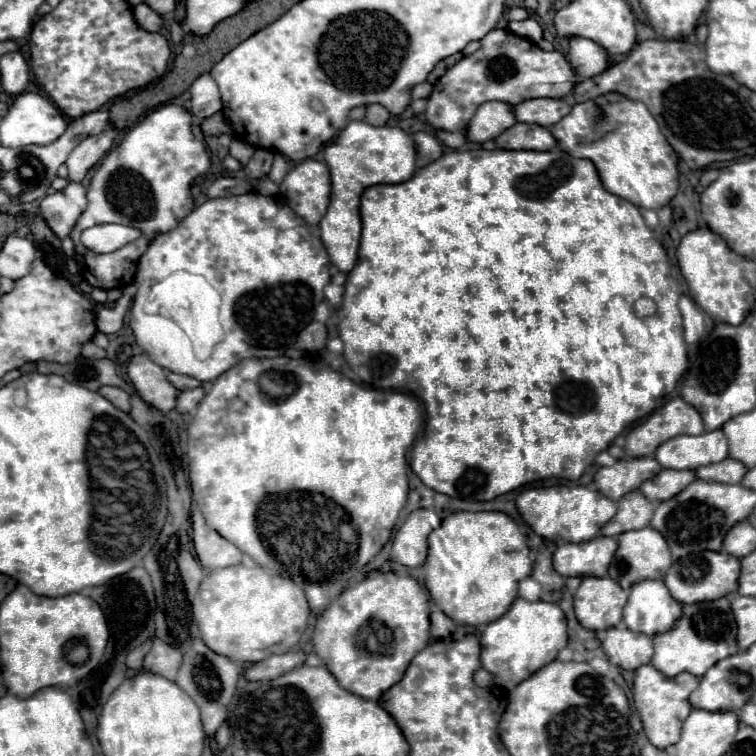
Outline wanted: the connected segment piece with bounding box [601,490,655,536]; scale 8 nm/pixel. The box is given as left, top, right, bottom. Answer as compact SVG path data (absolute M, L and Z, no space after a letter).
M639 490L625 494L617 502L617 514L601 528L603 536L619 536L633 528L645 528L651 522L655 504L647 500Z

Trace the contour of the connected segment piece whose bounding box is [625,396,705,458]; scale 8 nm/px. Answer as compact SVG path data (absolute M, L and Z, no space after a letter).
M671 398L667 404L649 414L641 424L637 424L625 440L625 454L629 458L653 456L657 444L669 440L669 436L679 434L701 434L703 420L699 412L687 404L683 398Z

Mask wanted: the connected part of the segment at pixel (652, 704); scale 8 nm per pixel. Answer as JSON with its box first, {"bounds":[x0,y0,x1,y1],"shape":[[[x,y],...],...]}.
{"bounds":[633,664,699,750],"shape":[[[645,664],[635,670],[633,702],[635,702],[635,708],[641,716],[643,730],[653,746],[663,750],[679,740],[681,724],[685,722],[685,716],[689,716],[689,712],[691,712],[689,694],[697,688],[697,684],[699,684],[699,678],[689,672],[681,672],[675,678],[667,678],[665,674],[655,670],[651,664]]]}

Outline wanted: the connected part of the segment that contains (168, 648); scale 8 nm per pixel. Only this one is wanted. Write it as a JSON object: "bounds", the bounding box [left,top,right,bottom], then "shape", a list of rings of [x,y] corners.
{"bounds":[143,638,181,680],"shape":[[[153,638],[151,650],[145,656],[143,666],[145,666],[145,670],[149,670],[153,674],[159,674],[167,680],[175,680],[177,668],[181,666],[181,652],[177,648],[173,648],[171,644],[167,644],[159,638]]]}

